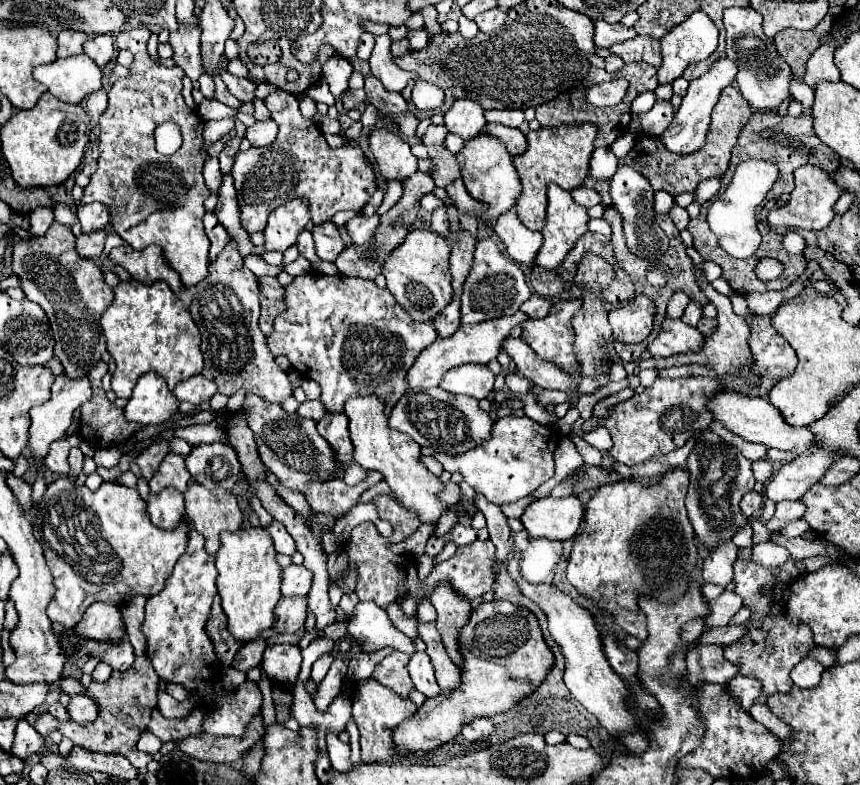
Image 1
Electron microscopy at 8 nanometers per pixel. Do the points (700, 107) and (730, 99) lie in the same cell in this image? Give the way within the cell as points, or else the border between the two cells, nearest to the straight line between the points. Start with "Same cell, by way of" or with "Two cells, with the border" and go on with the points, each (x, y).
Two cells, with the border (702, 147), (708, 138), (708, 131), (710, 131), (712, 122), (712, 111), (720, 98), (721, 90), (735, 84)

